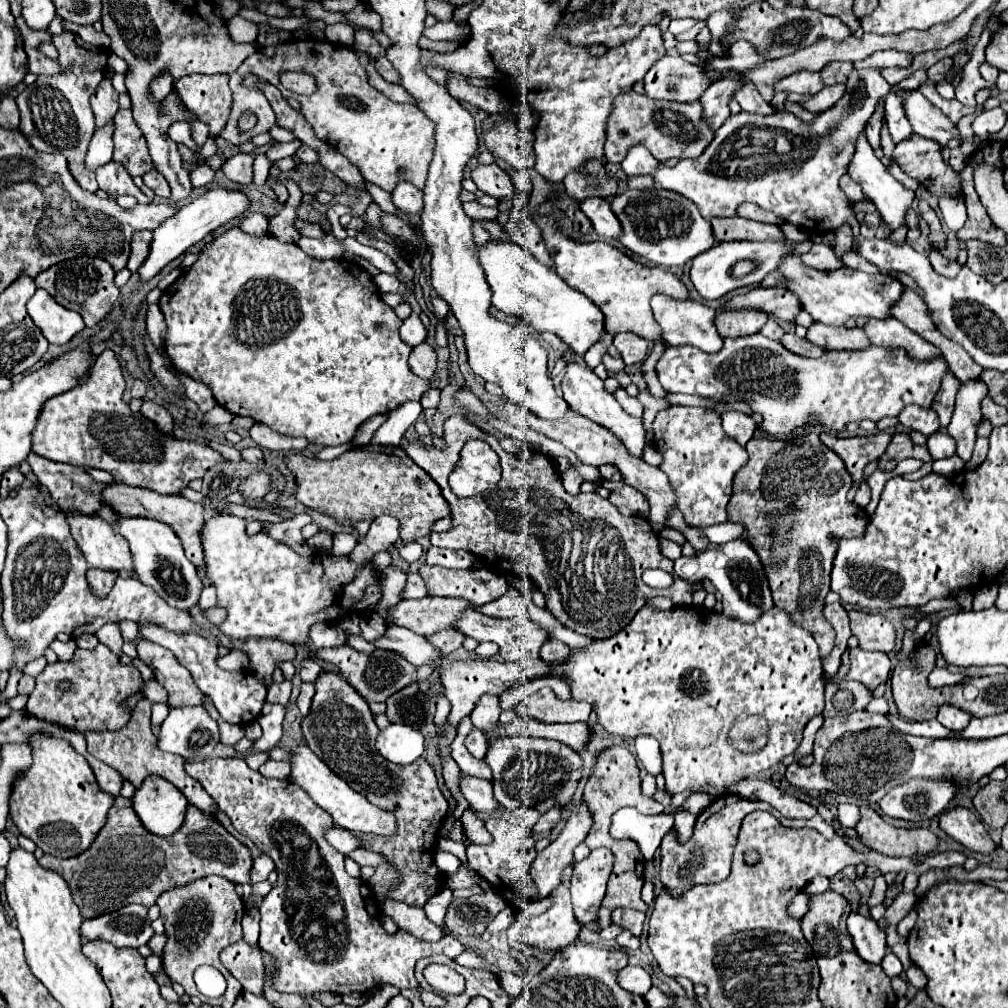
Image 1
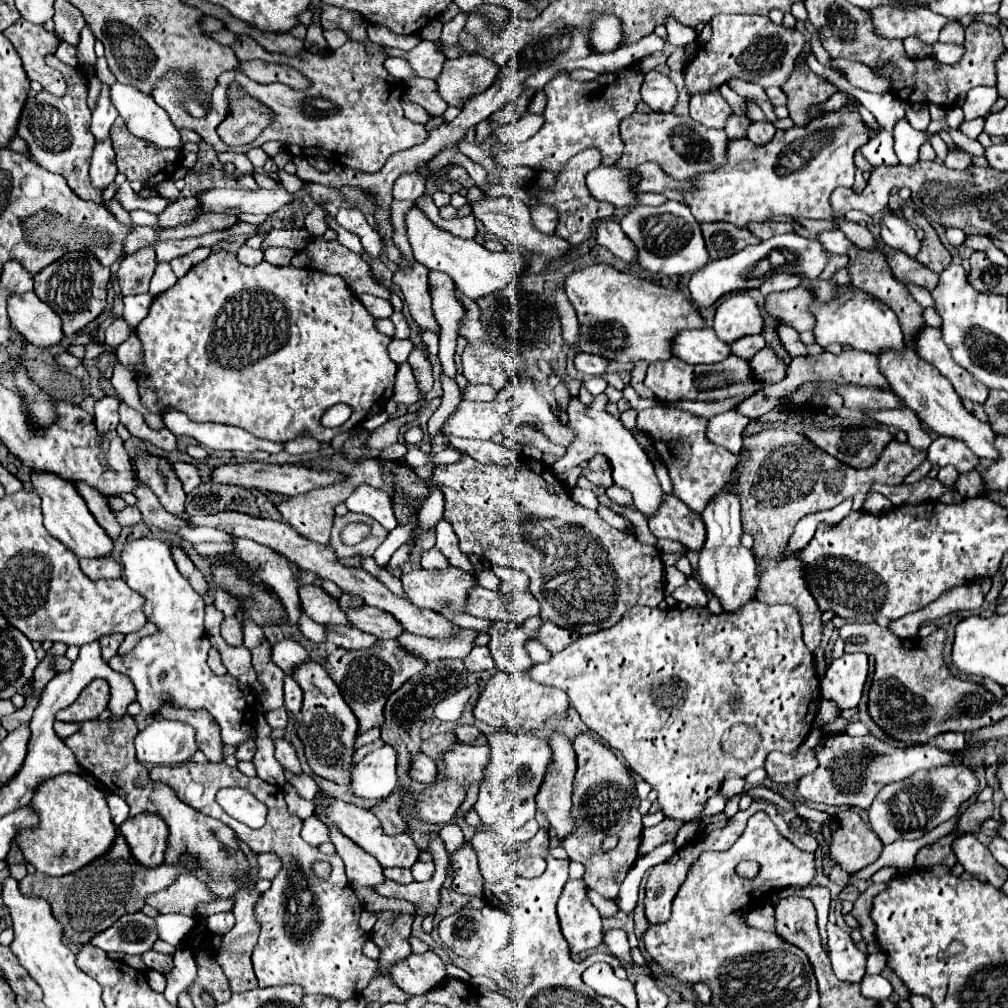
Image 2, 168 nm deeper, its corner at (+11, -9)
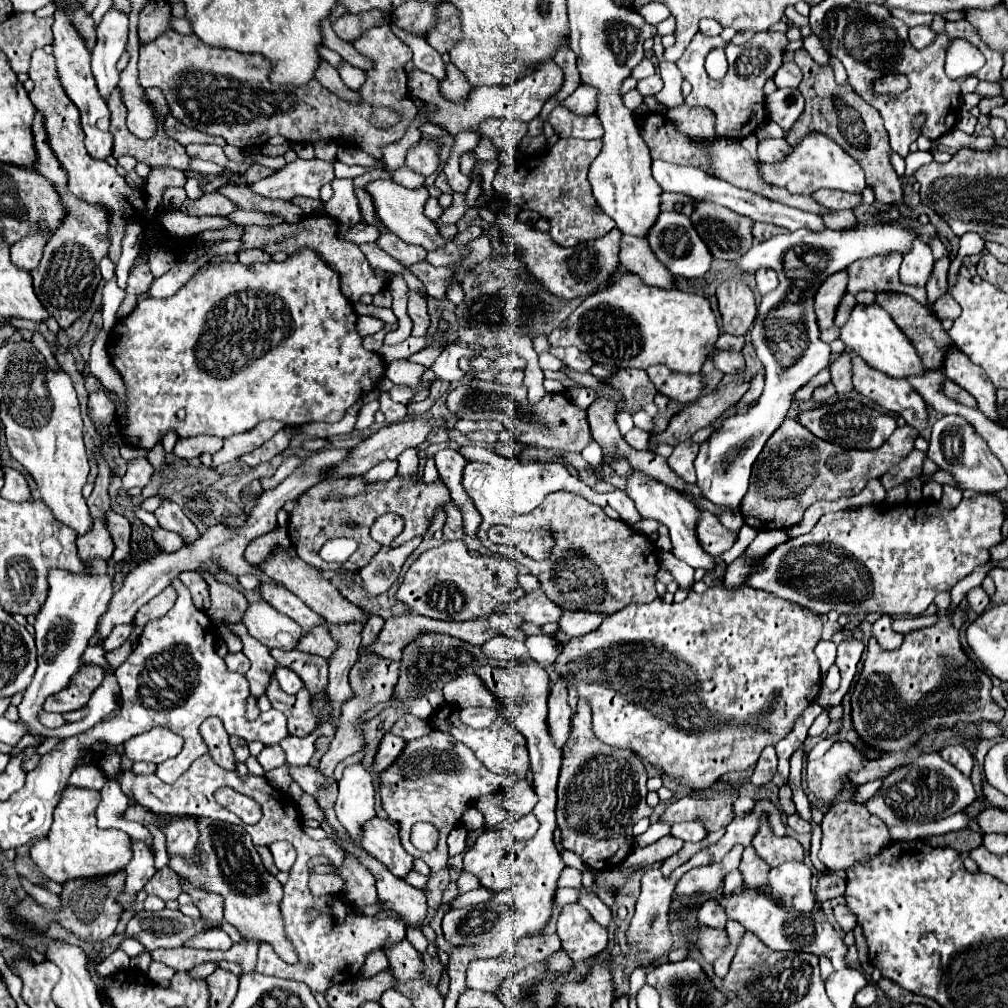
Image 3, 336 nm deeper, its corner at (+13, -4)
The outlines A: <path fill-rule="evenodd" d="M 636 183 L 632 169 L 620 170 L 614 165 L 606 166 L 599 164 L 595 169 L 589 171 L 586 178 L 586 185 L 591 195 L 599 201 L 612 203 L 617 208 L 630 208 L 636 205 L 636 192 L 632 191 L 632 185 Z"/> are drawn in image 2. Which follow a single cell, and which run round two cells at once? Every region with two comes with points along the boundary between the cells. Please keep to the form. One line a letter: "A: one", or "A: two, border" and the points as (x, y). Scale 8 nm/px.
A: one

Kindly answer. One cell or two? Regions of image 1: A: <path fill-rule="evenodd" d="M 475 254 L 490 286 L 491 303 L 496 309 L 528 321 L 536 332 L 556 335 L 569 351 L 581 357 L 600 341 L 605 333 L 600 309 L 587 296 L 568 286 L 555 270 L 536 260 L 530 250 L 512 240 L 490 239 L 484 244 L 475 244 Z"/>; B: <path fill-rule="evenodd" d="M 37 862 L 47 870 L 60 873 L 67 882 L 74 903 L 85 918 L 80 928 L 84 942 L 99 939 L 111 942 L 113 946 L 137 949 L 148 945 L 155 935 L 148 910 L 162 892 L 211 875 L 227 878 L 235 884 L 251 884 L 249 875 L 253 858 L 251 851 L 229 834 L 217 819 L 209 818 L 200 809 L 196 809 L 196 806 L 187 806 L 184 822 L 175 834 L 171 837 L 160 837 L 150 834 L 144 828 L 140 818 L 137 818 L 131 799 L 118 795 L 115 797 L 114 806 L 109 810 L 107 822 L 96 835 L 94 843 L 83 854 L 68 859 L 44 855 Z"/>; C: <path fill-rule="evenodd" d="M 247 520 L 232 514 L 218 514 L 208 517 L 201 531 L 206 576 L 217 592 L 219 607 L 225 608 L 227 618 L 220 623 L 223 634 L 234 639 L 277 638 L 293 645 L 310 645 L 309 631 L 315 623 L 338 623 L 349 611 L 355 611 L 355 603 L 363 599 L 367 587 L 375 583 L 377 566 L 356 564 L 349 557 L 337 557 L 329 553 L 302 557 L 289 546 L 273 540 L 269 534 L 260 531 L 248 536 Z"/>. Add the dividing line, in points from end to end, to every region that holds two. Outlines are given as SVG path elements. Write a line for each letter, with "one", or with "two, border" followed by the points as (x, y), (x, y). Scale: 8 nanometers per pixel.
A: one
B: two, border (149, 908), (139, 903), (128, 903), (115, 910), (85, 919)
C: one

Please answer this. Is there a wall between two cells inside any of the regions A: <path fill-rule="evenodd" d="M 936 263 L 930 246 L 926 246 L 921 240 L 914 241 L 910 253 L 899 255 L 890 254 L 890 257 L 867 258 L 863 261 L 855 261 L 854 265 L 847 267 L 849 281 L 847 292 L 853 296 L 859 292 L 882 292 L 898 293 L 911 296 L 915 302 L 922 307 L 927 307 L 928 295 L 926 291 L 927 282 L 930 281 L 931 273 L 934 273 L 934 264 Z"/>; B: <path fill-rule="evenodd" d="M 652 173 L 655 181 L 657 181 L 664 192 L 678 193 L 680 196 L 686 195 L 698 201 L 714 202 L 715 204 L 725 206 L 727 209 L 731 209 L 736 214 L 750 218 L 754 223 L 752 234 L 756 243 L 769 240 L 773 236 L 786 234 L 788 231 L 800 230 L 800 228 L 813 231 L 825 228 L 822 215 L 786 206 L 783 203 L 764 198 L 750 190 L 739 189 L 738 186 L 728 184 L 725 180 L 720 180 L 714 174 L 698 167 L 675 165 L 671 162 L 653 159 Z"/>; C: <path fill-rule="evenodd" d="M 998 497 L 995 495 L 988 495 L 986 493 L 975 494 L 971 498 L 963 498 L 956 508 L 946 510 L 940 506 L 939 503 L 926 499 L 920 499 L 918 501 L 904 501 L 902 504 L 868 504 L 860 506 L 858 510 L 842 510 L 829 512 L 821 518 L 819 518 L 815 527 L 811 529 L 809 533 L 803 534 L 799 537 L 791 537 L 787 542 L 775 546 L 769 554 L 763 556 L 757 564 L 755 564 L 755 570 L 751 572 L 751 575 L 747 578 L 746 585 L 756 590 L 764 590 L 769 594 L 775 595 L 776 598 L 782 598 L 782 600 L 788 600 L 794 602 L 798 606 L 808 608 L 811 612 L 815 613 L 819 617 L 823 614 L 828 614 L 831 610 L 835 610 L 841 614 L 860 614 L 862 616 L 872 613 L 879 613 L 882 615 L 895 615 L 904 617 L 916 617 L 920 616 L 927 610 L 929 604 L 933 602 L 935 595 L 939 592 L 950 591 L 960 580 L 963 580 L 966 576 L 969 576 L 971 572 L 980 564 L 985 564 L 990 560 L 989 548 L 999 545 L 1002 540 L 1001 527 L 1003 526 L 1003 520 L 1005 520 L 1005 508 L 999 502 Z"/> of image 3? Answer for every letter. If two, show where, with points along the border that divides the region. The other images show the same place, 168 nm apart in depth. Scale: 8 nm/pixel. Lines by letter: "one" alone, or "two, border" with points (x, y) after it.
A: two, border (902, 255), (898, 269), (899, 280), (904, 284), (925, 287)
B: two, border (754, 223), (771, 223), (788, 230)
C: one

